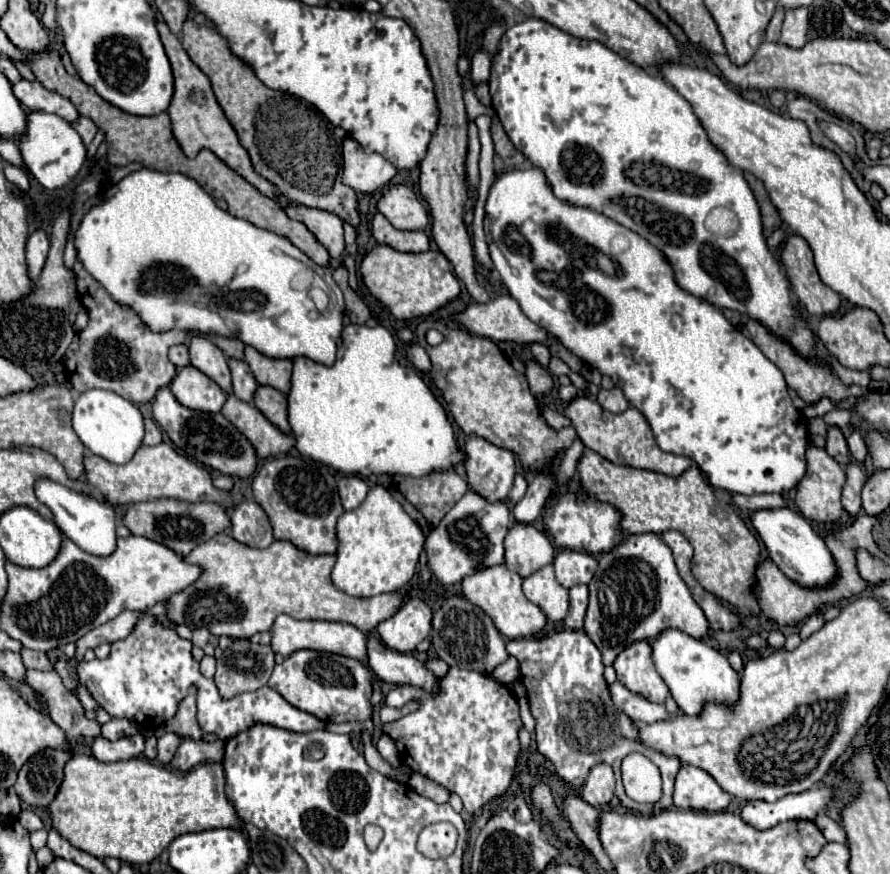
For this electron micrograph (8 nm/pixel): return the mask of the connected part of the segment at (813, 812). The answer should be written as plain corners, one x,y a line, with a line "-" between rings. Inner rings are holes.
812,787
804,793
782,797
774,803
768,801
748,801
740,809
742,821
754,829
770,829
778,823
792,819
810,819
814,821
834,797
832,787

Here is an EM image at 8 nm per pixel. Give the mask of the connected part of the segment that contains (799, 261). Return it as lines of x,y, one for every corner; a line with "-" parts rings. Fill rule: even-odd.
792,235
786,239
780,261
786,269
794,295
810,315
826,317
838,313
842,299
836,291
822,283
814,265
812,249
802,237

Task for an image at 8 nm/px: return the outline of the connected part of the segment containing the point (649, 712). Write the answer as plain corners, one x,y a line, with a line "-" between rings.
620,683
608,685
608,693
610,693
614,705
622,713
626,713
636,725
646,725
646,723
656,723
656,721
668,719
668,713
664,709
664,705
650,703
648,699
644,699
644,697
632,693
632,691
628,691

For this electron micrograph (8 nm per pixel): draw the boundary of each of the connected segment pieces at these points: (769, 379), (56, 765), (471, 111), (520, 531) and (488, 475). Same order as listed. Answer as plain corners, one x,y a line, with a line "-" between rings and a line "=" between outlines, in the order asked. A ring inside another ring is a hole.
540,167
502,171
490,185
484,211
490,257
510,295
520,303
522,311
532,321
556,335
566,349
578,355
584,363
596,367
600,373
612,375
614,381
620,381
620,389
624,391
630,405
648,419
662,451
694,459
712,487
726,489
730,493
784,495
798,485
798,481
806,473
804,453
808,443
808,429
804,425
804,417
798,411
794,413
794,405
780,369
772,361
768,361
748,337
738,333
720,313
720,309
682,291
674,281
670,263
654,245
644,241
644,237
640,237
638,233
632,233
620,223
604,217
602,213
556,199
-
494,223
508,225
508,229
500,233
500,249
492,237
-
550,225
566,229
570,235
612,257
612,261
616,261
622,269
622,275
618,279
612,279
612,287
608,279
610,275
600,275
596,271
594,293
588,293
584,297
580,295
576,301
576,311
572,295
552,287
556,275
570,269
570,259
568,253
548,237
546,229
-
510,247
512,253
516,251
516,257
522,257
522,265
518,269
512,267
504,251
510,251
-
538,253
550,253
546,257
548,263
544,263
542,267
536,267
532,259
538,257
=
52,747
34,753
18,773
18,781
14,785
18,797
36,809
48,811
48,805
54,801
60,789
64,765
70,757
72,751
=
473,89
466,90
464,92
463,99
466,112
470,121
474,121
476,117
483,114
494,116
496,113
494,108
490,106
485,106
478,100
=
516,523
508,531
504,545
506,545
504,565
510,571
518,573
520,577
528,577
554,561
552,543
540,529
532,525
=
472,435
464,447
464,467
468,489
480,493
486,501
504,501
516,475
516,457
482,437

